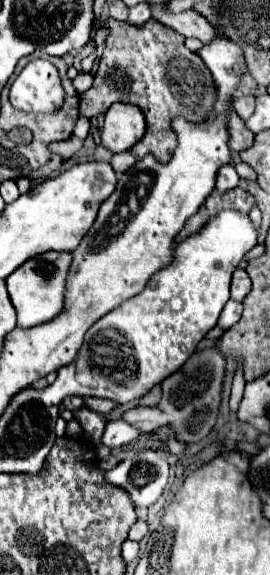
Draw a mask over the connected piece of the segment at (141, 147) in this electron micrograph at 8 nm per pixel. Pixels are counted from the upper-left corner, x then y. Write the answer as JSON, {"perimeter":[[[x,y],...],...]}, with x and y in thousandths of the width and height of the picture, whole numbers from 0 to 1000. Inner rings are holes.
{"perimeter":[[[411,33],[404,54],[411,61],[396,64],[396,82],[367,106],[344,151],[300,162],[300,200],[359,203],[433,176],[522,186],[544,207],[544,242],[500,249],[485,266],[507,270],[507,277],[574,270],[589,283],[611,283],[633,277],[633,266],[656,256],[633,210],[648,203],[678,203],[707,214],[759,214],[789,193],[804,176],[789,134],[774,130],[759,110],[744,110],[744,99],[678,78],[685,64],[581,40],[574,33],[544,37],[530,47],[493,47],[478,40]]]}

